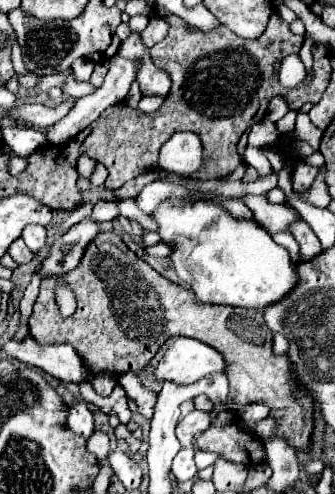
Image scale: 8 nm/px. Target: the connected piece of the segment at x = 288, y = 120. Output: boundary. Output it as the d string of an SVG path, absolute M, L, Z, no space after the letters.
M290 110L284 117L276 122L276 127L281 134L294 131L297 113L295 110Z

